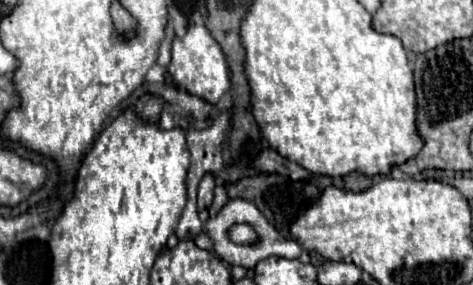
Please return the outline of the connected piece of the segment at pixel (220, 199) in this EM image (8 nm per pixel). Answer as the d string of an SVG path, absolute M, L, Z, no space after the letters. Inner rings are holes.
M216 186L214 190L214 199L209 208L210 217L213 218L216 216L228 200L229 198L226 189L223 186Z

